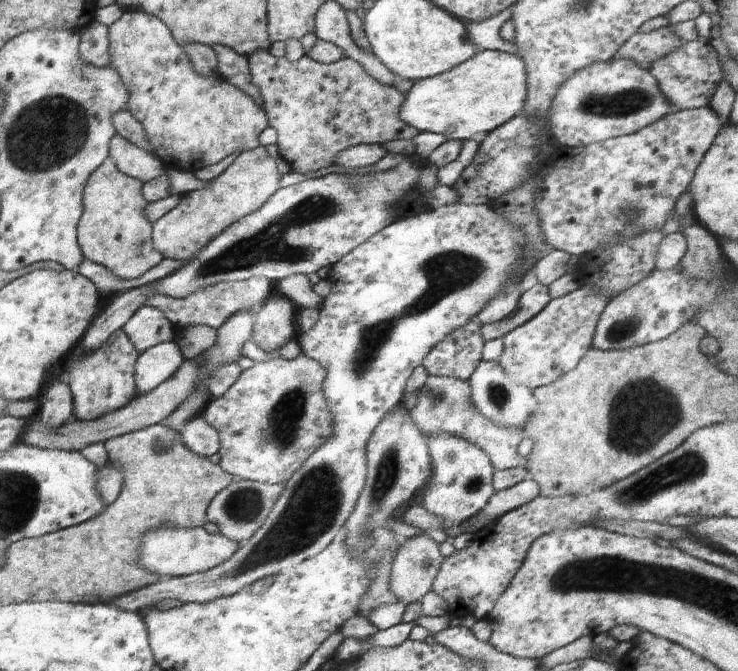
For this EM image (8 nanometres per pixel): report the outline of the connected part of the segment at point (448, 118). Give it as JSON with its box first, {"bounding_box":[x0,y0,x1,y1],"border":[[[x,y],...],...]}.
{"bounding_box":[399,49,527,141],"border":[[[484,49],[457,67],[427,79],[422,79],[404,95],[399,117],[419,131],[444,135],[459,141],[481,138],[502,126],[516,115],[522,114],[527,97],[527,70],[523,58],[502,50]]]}

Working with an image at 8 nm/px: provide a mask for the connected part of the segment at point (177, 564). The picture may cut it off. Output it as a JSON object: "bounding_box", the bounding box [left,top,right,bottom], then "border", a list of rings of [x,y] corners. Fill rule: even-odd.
{"bounding_box":[139,527,240,578],"border":[[[155,527],[143,535],[139,565],[164,578],[203,573],[227,561],[240,546],[222,534],[209,534],[203,527]]]}

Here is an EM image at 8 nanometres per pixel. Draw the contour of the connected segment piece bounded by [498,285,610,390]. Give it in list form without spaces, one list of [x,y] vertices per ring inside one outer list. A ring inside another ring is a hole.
[[[586,285],[551,301],[528,322],[505,334],[499,358],[503,371],[516,383],[534,390],[572,370],[591,349],[598,319],[610,298],[593,293]]]

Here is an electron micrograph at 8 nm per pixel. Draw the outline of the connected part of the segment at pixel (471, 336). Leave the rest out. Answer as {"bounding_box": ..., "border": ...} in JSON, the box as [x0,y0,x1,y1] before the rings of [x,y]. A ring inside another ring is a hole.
{"bounding_box":[422,319,483,381],"border":[[[470,319],[434,346],[422,365],[430,375],[467,381],[481,359],[483,344],[481,324]]]}

